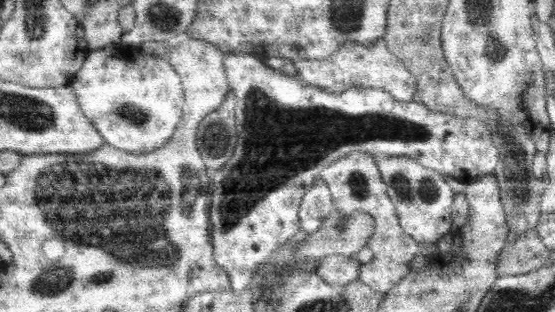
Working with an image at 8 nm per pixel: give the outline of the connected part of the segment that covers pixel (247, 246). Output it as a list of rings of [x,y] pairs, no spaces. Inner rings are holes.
[[[383,38],[369,45],[346,42],[332,56],[322,60],[295,60],[295,76],[270,68],[252,53],[226,53],[222,63],[229,89],[236,97],[238,140],[230,160],[213,172],[211,192],[214,198],[209,220],[214,228],[214,259],[226,271],[236,293],[244,292],[258,266],[272,259],[301,228],[299,209],[302,199],[315,186],[322,169],[350,152],[367,152],[374,157],[388,154],[387,159],[377,163],[387,185],[387,194],[393,200],[402,230],[422,247],[437,246],[448,232],[453,233],[451,209],[456,195],[446,177],[470,184],[482,176],[493,175],[500,160],[492,131],[484,121],[431,111],[423,103],[412,100],[417,92],[416,78],[389,51]]]

